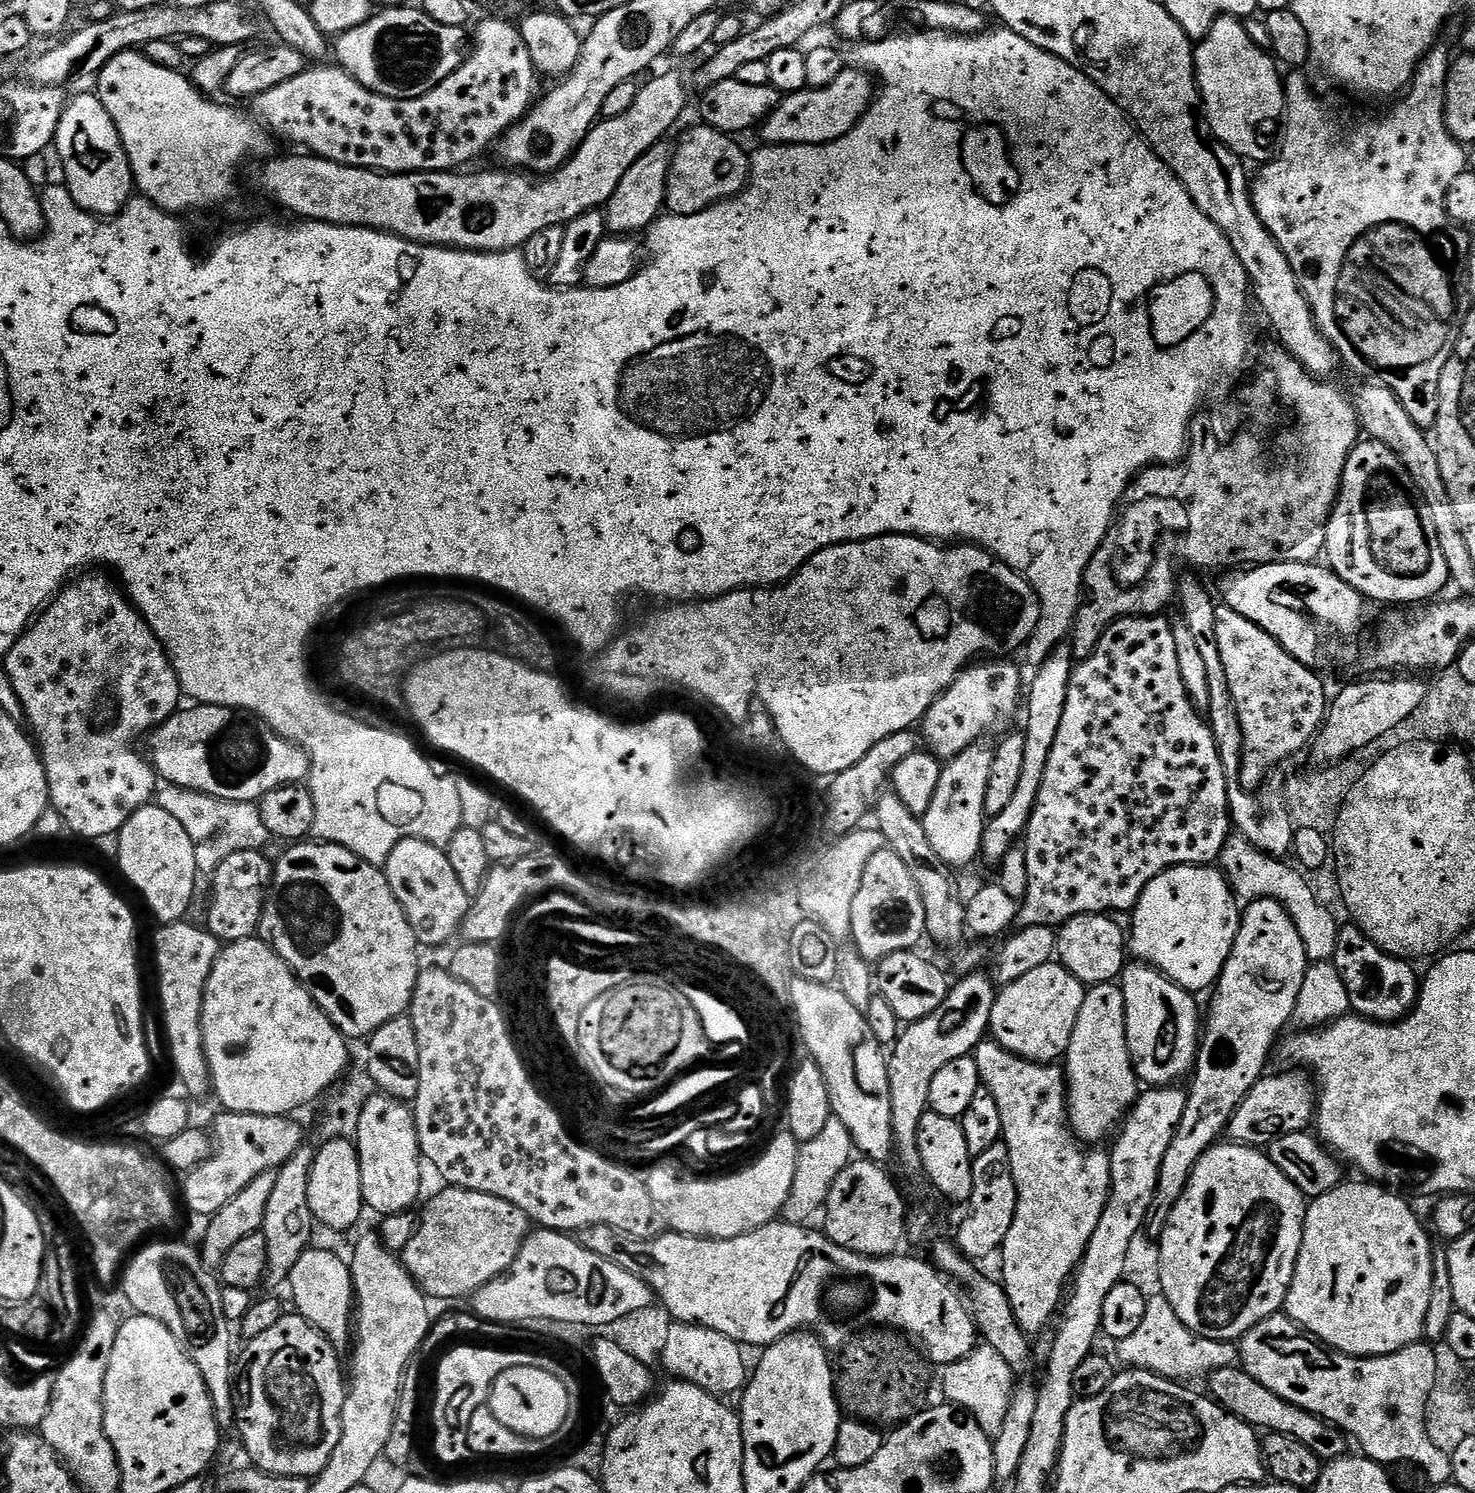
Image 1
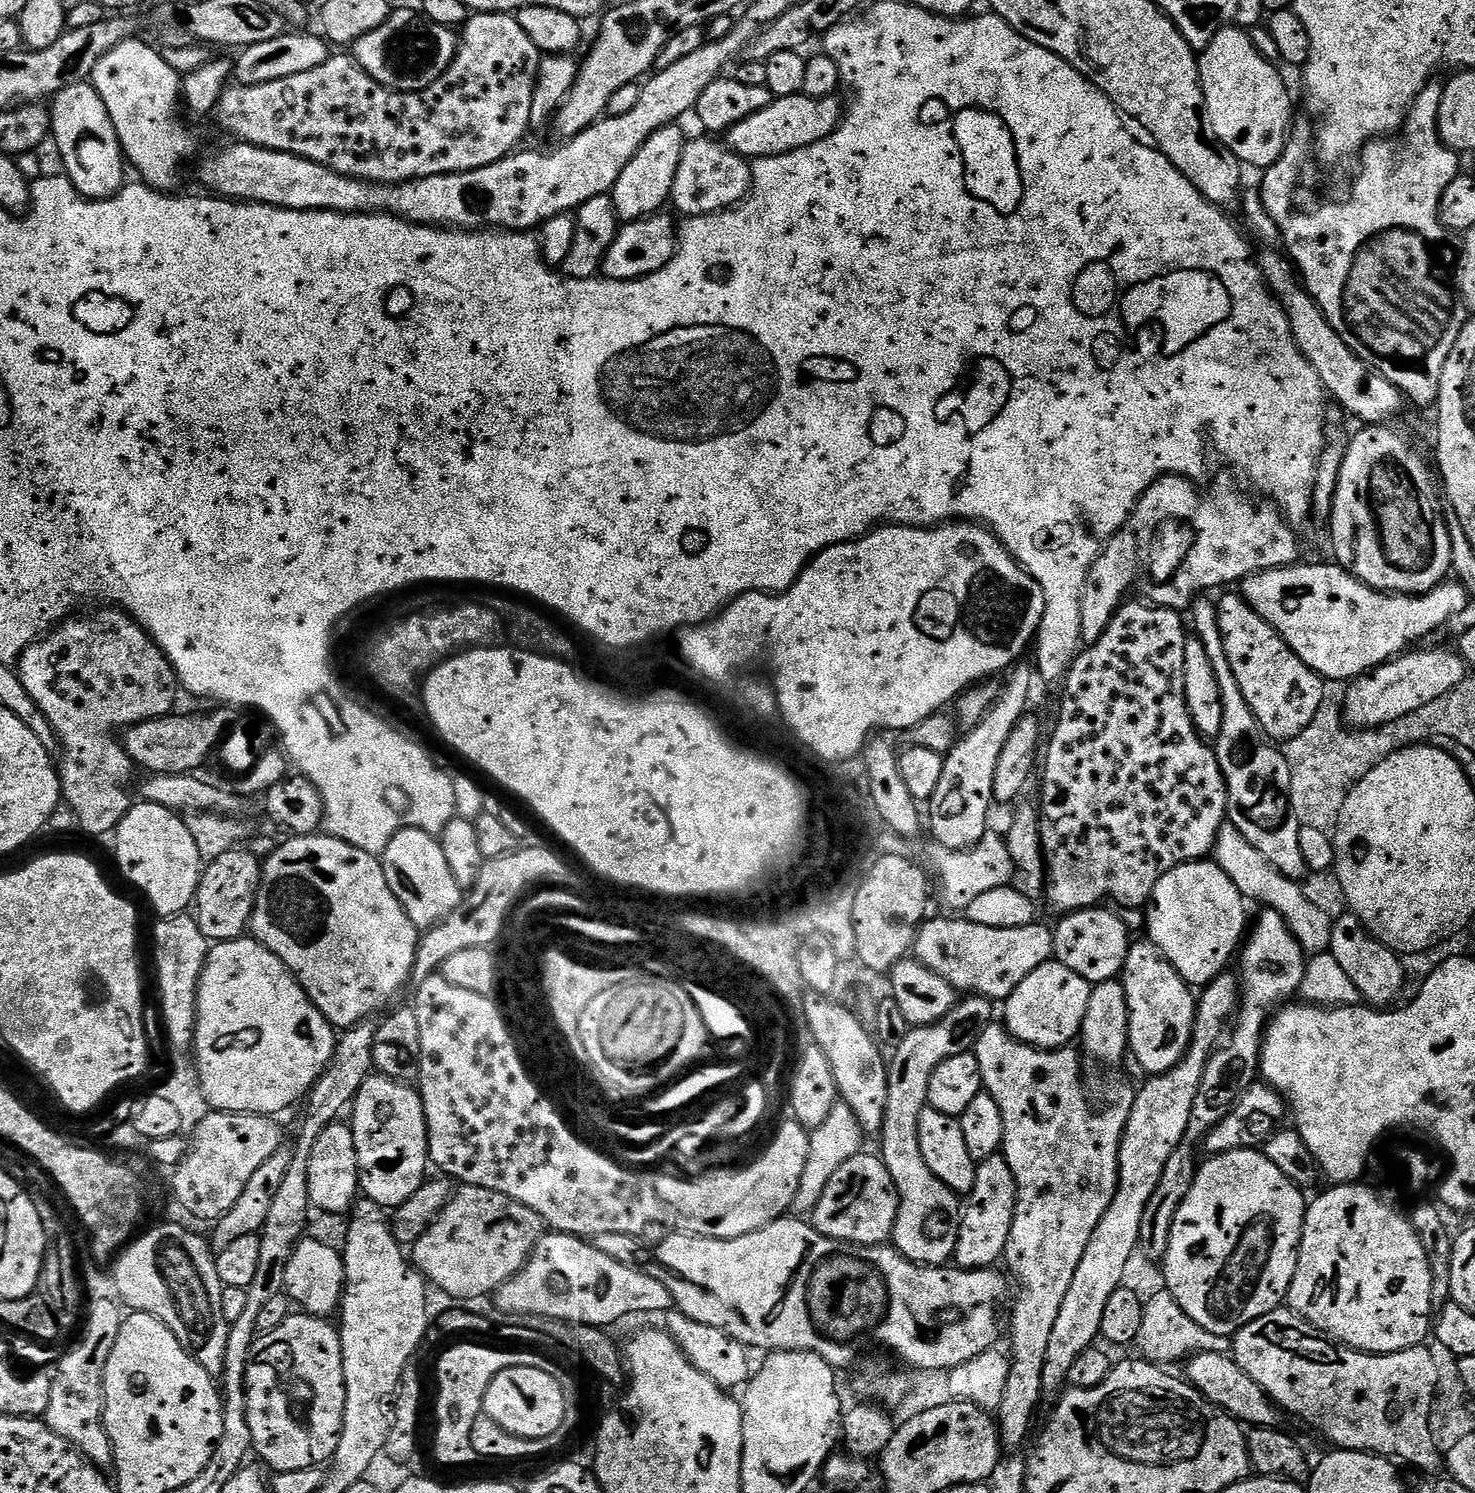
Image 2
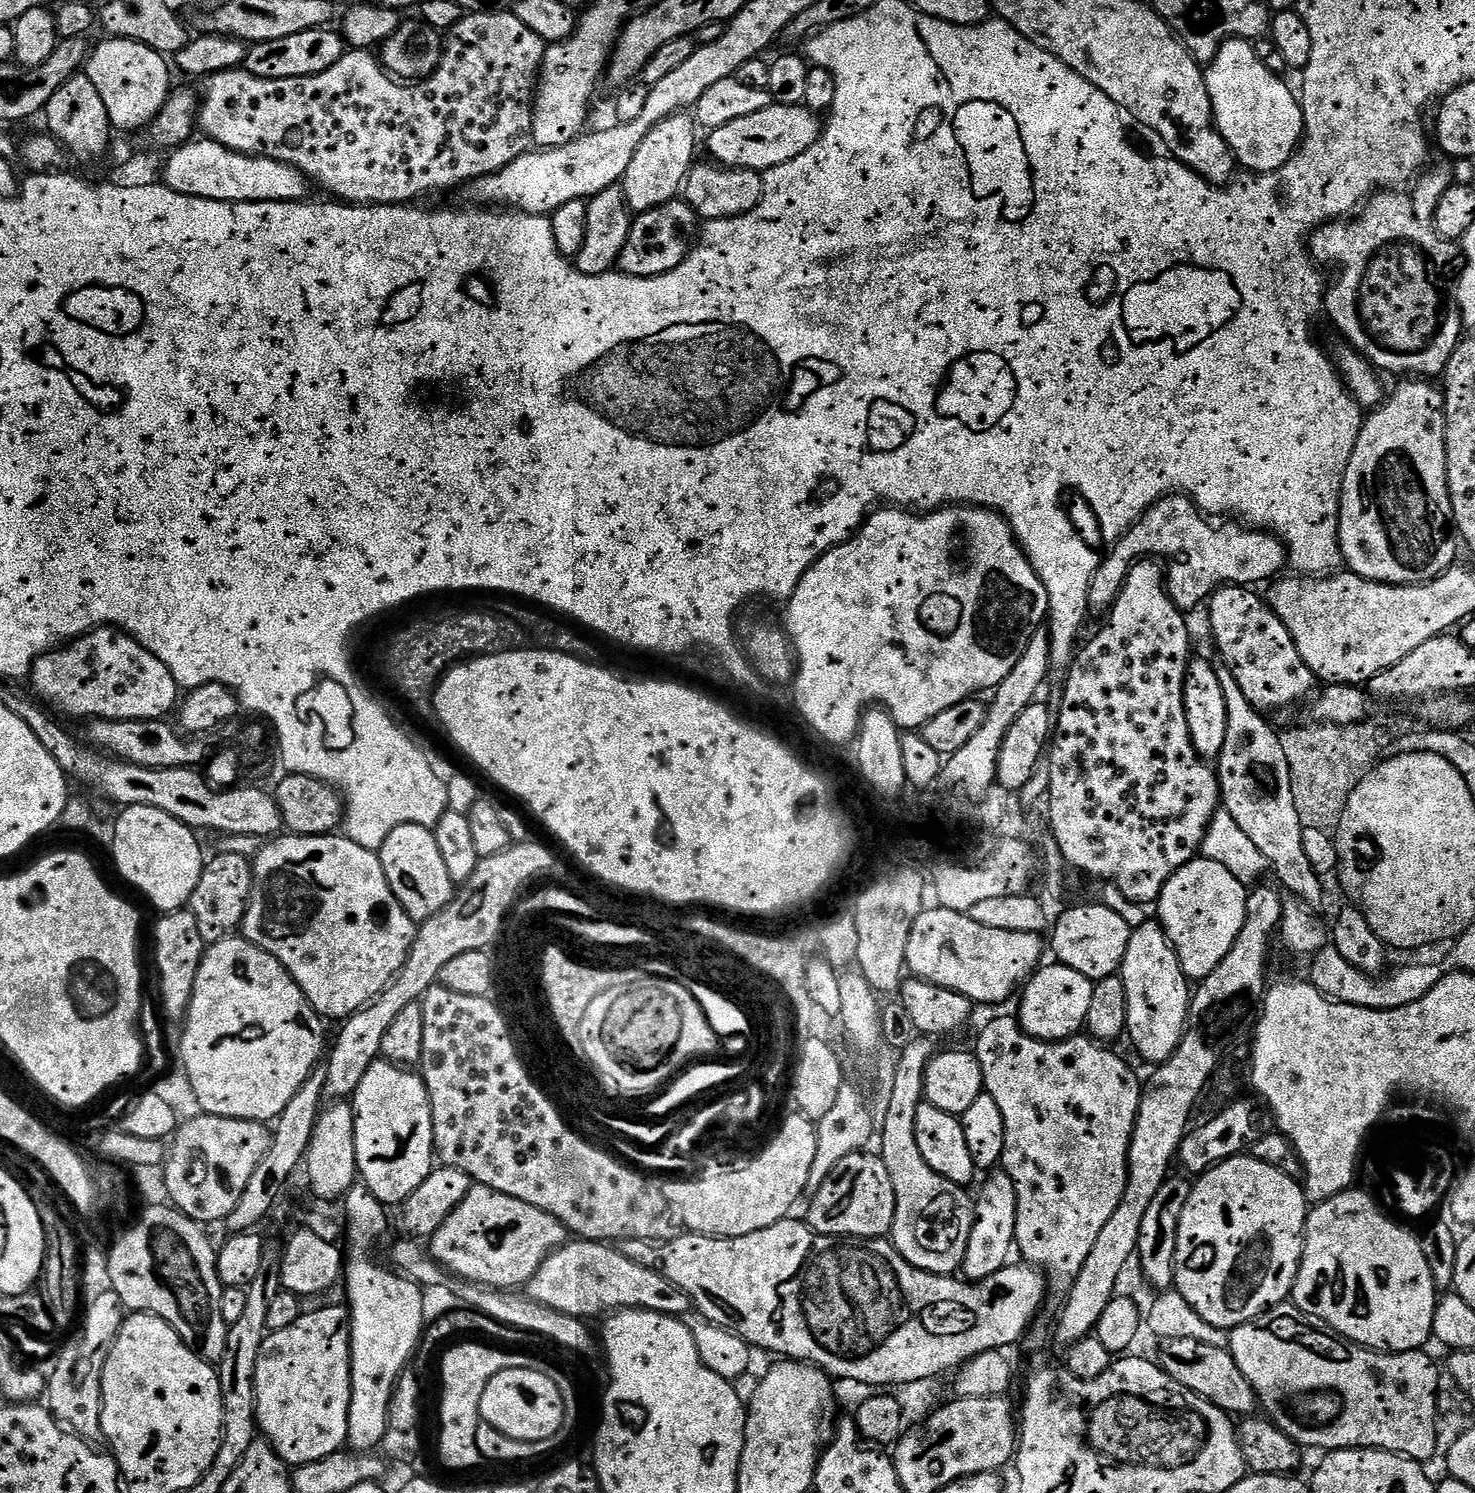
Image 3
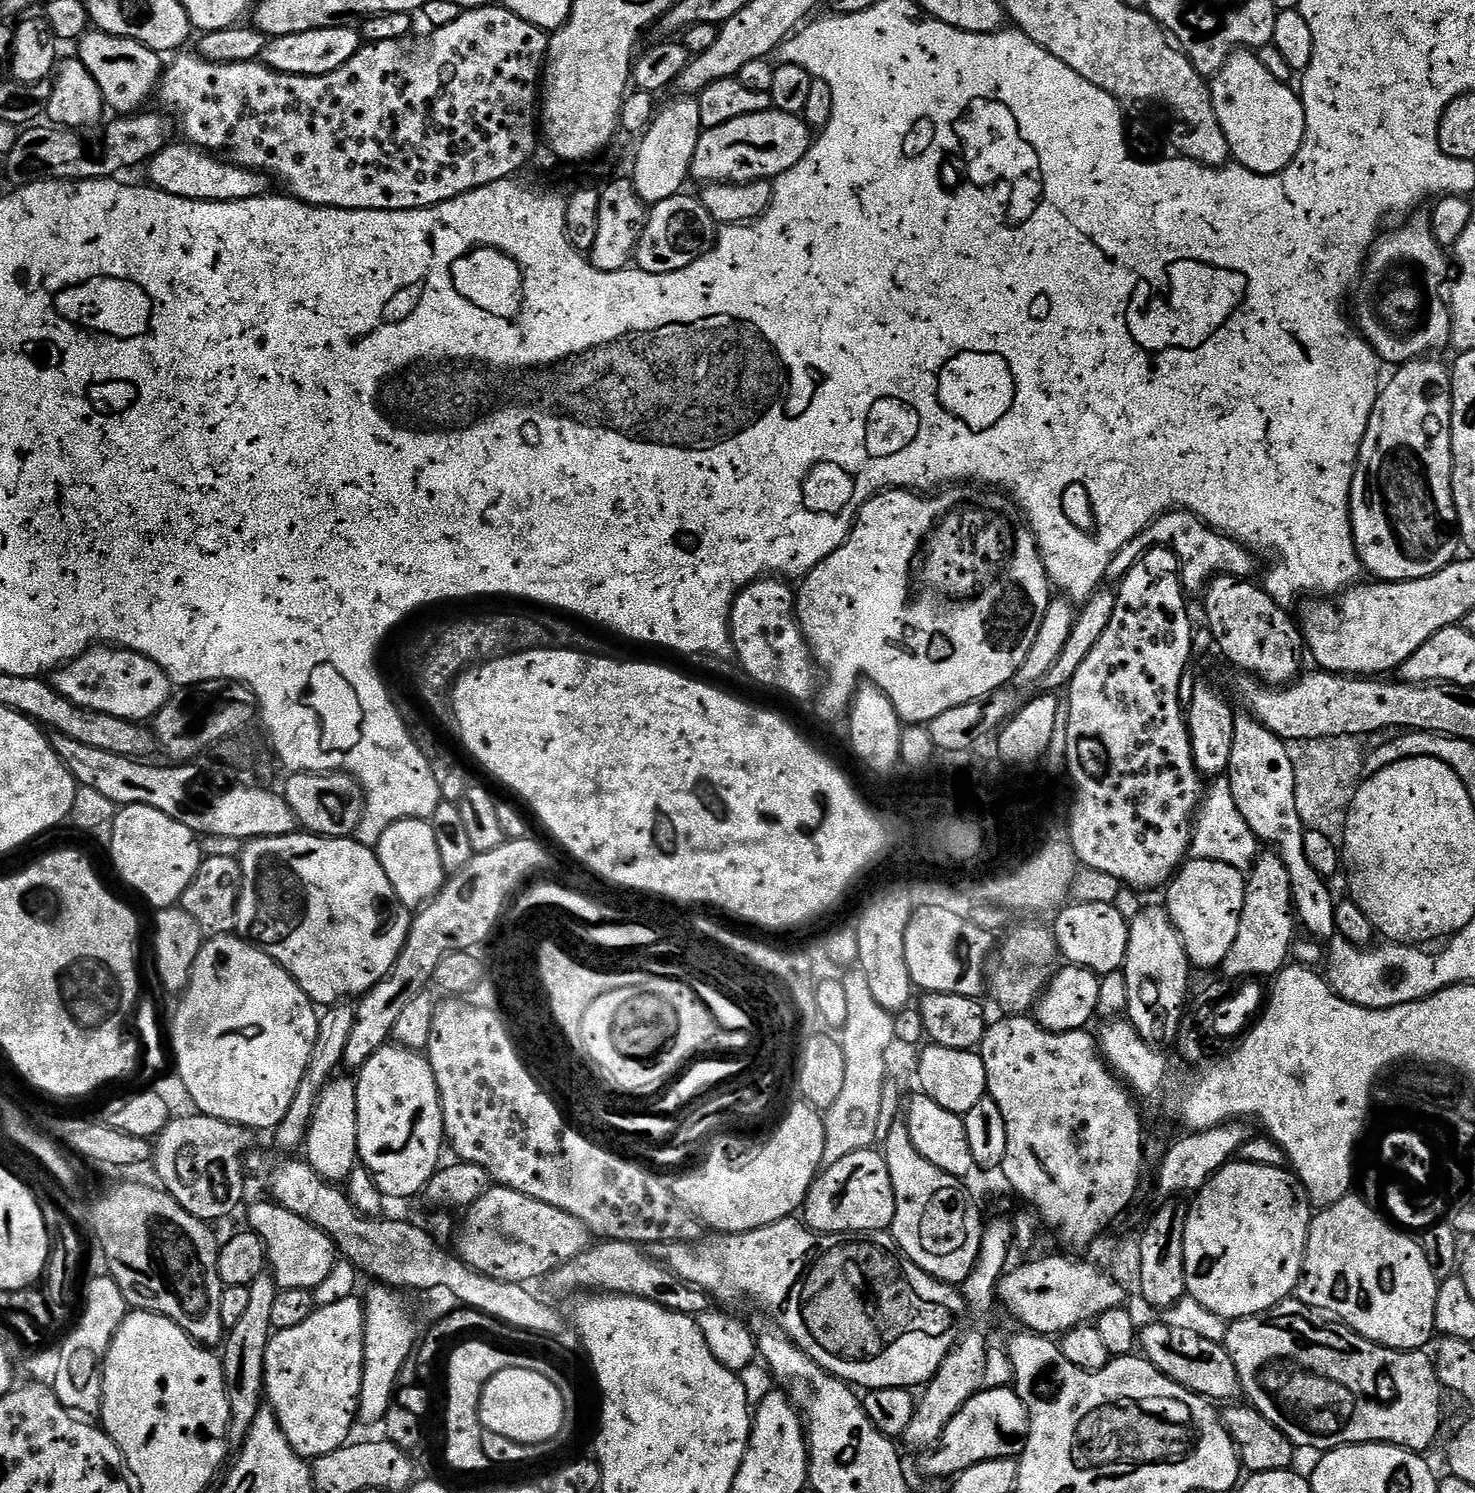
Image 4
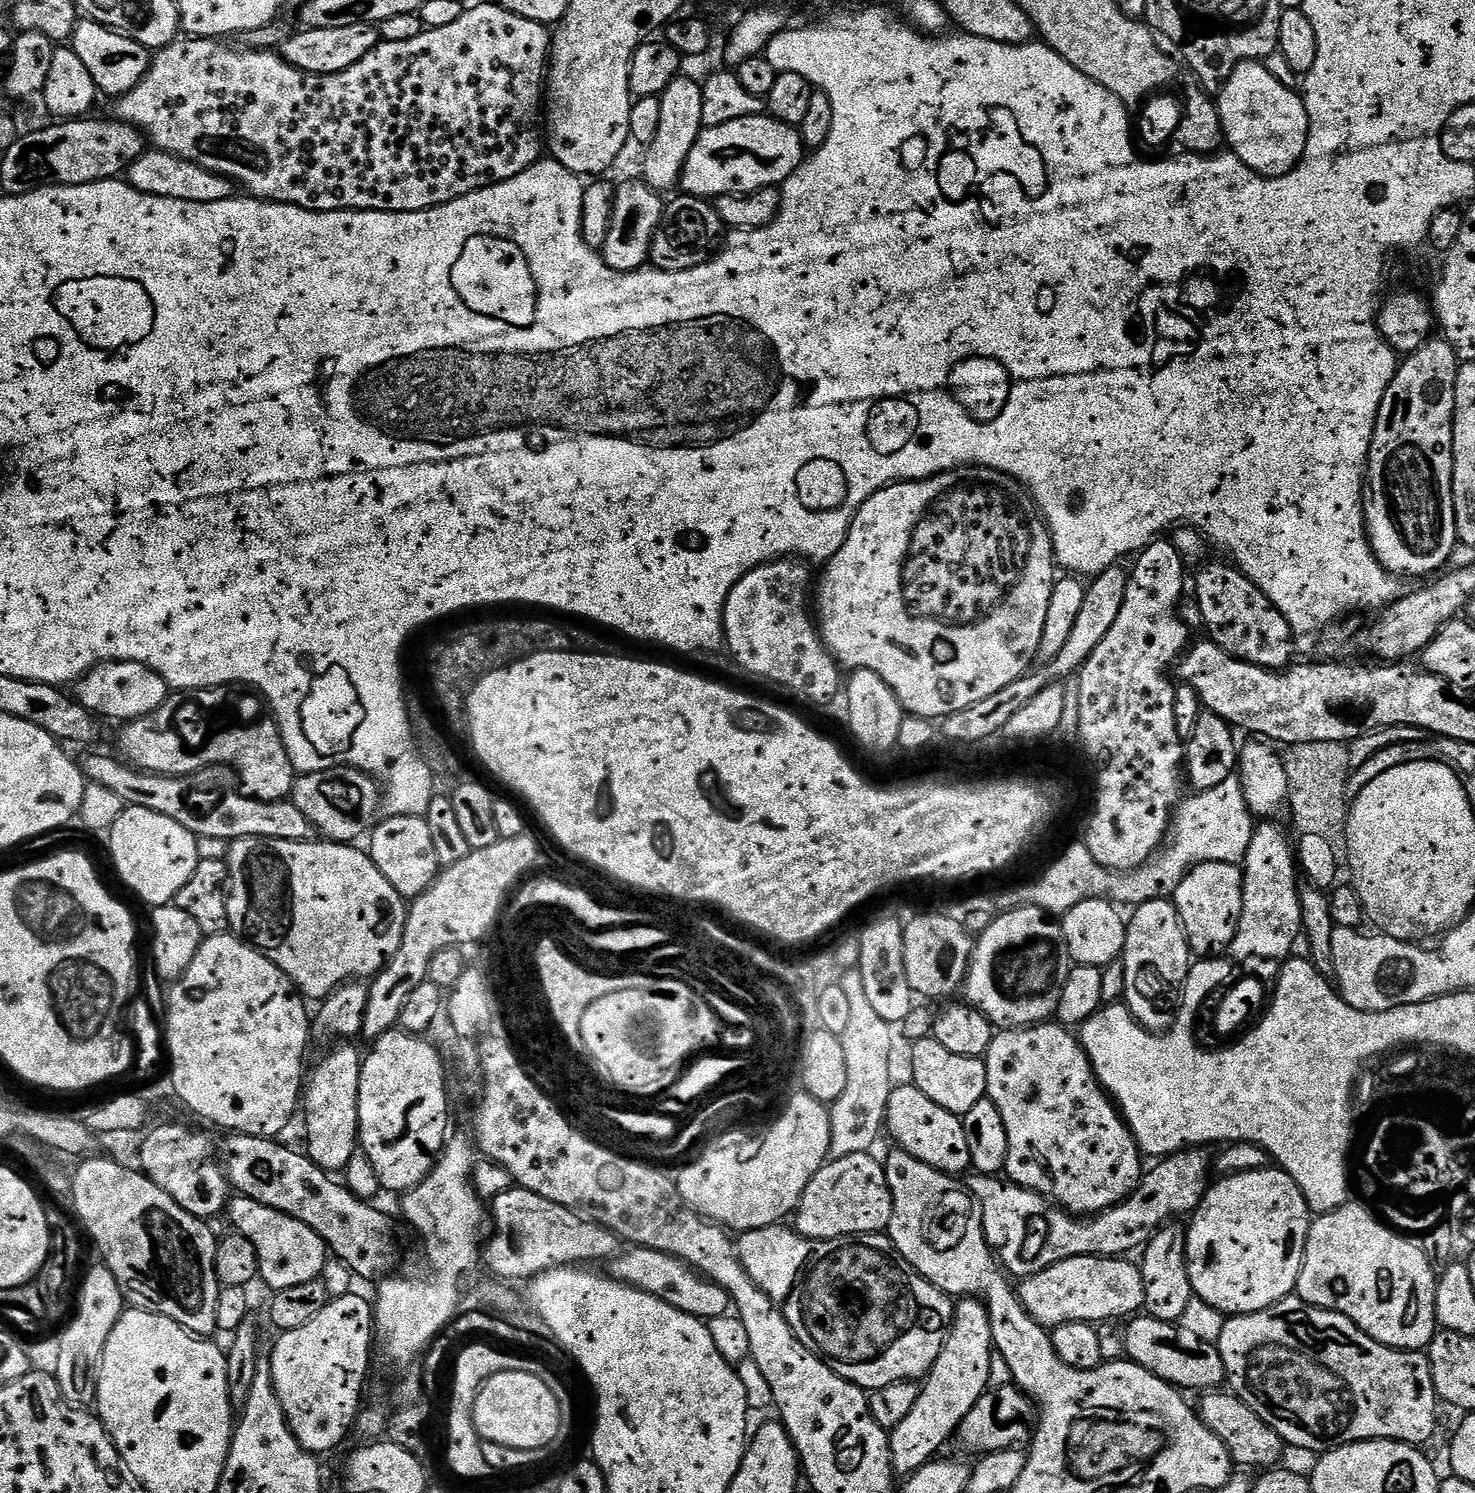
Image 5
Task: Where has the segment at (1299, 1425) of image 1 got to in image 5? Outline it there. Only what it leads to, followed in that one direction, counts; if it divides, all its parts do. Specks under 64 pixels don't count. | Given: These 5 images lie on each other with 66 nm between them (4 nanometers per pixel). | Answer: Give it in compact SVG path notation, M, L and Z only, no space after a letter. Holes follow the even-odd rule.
M1147 1314L1137 1315L1125 1324L1128 1325L1122 1328L1124 1356L1132 1363L1150 1370L1150 1374L1181 1390L1216 1390L1225 1383L1222 1354L1216 1344L1198 1338L1198 1334L1180 1327L1179 1323L1167 1324Z

